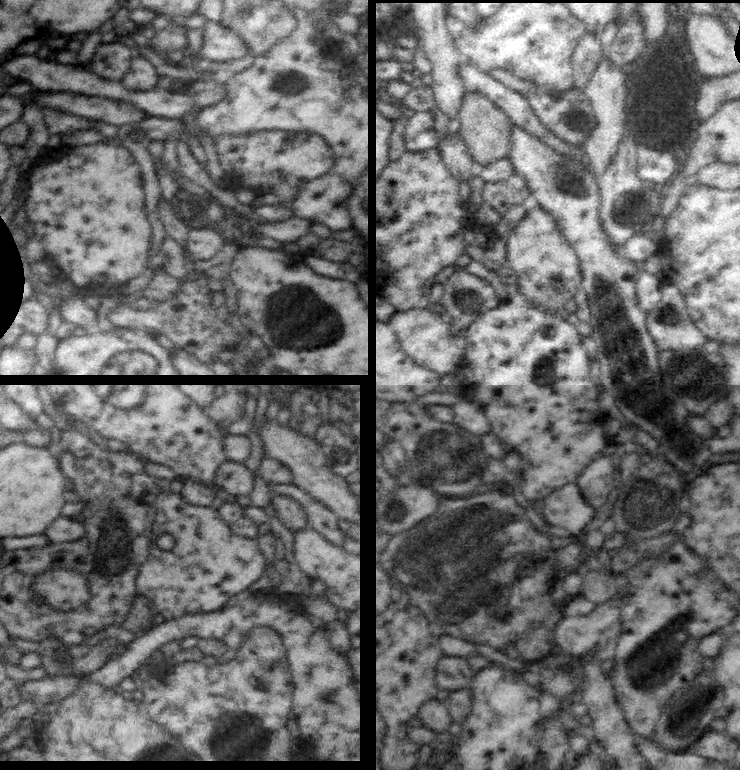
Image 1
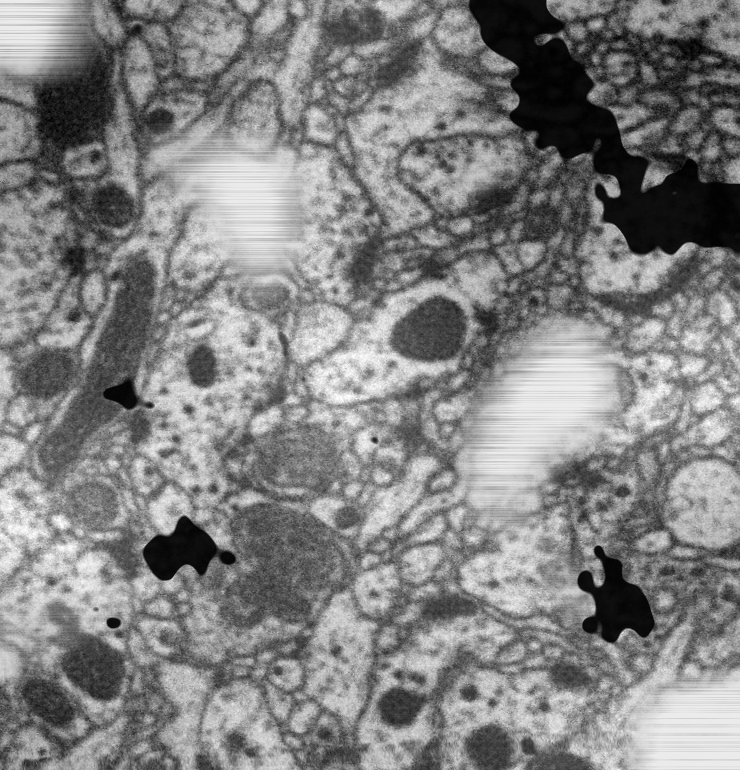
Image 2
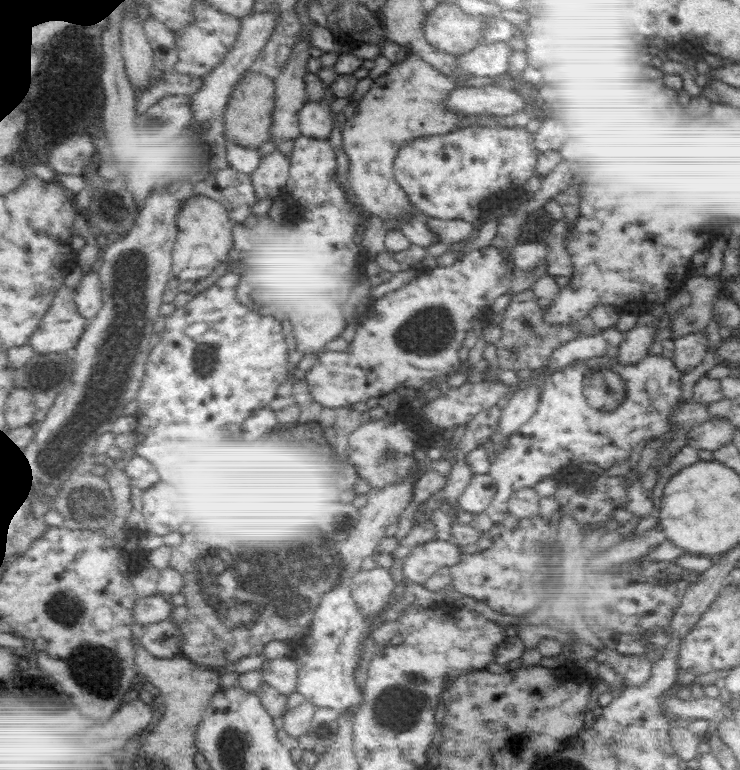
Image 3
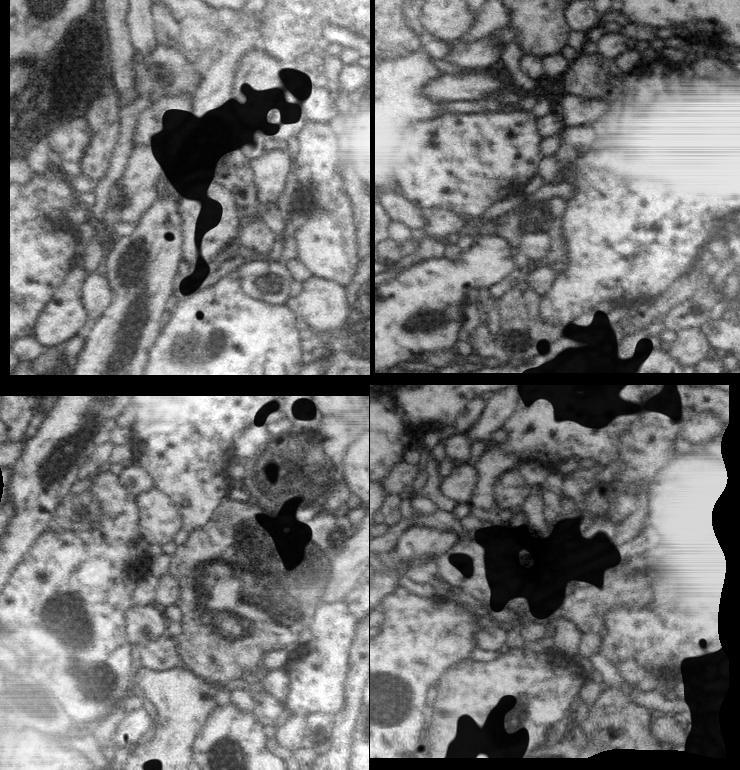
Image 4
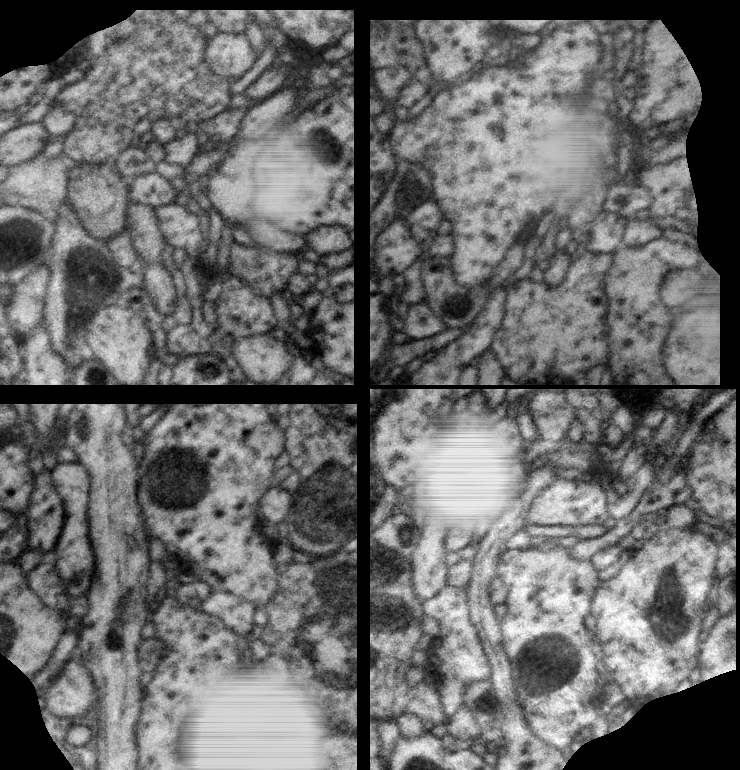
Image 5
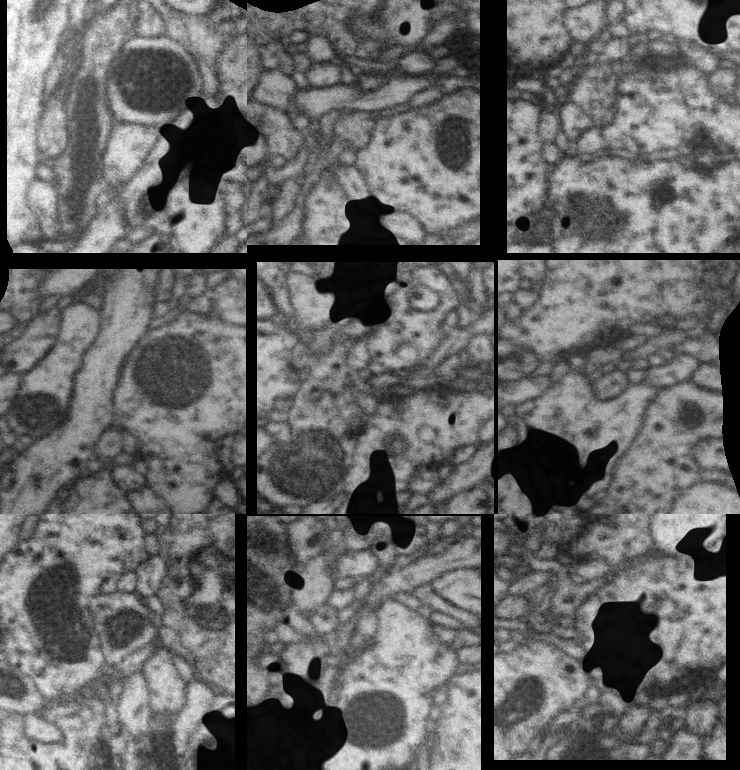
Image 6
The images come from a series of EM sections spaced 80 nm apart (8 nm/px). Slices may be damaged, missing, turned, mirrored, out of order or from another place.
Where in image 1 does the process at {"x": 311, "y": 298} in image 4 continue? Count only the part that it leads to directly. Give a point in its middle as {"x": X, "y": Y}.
{"x": 429, "y": 343}

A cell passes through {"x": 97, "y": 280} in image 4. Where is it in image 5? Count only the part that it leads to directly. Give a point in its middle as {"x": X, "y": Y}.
{"x": 74, "y": 562}

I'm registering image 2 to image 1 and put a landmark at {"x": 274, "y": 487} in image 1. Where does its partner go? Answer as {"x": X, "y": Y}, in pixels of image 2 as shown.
{"x": 454, "y": 496}

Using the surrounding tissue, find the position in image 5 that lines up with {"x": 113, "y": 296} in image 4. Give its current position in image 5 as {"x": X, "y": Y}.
{"x": 86, "y": 468}

